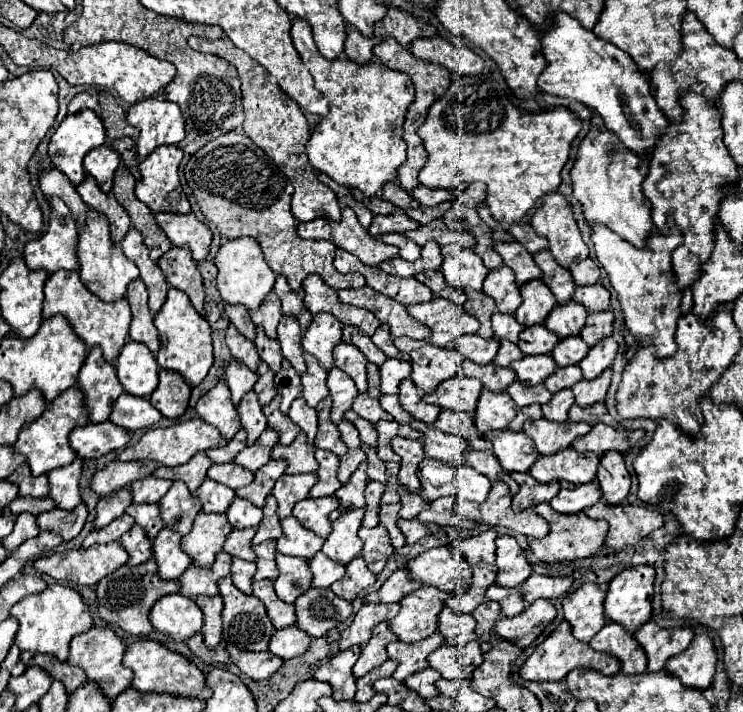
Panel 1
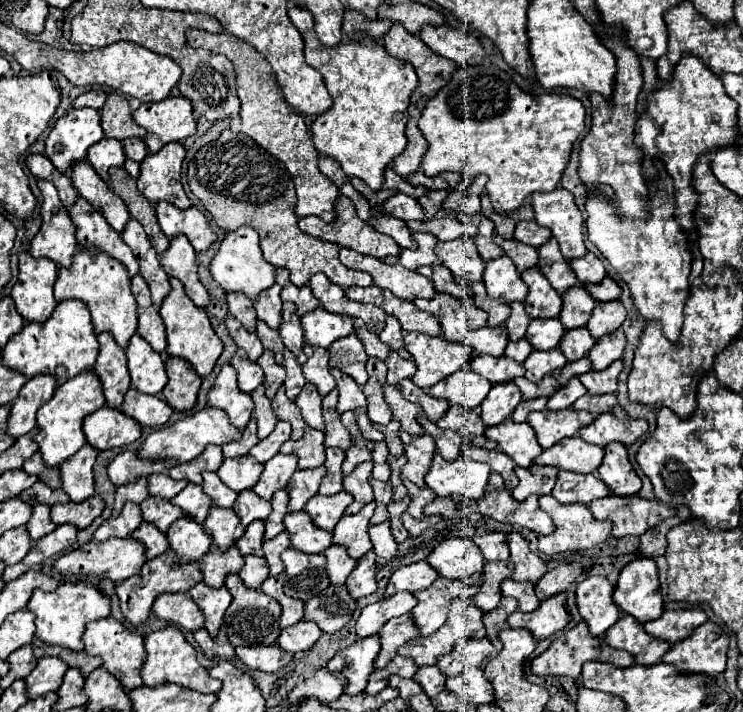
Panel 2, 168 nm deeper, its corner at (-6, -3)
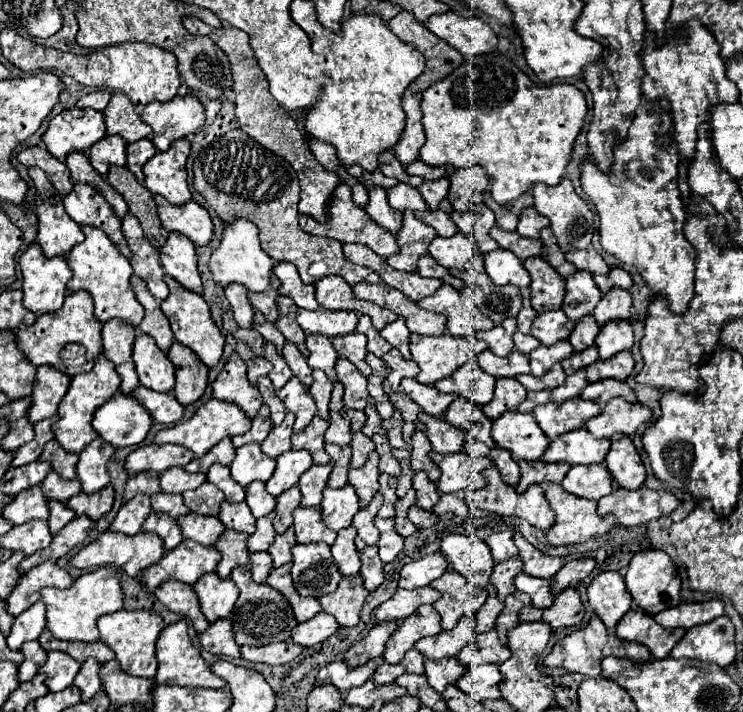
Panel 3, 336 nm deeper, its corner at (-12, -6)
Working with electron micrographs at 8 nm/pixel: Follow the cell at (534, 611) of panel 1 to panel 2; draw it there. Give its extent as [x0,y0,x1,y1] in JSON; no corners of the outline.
[508,596,568,640]

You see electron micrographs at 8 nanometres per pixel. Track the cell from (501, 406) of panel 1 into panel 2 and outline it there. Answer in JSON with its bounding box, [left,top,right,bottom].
[480,382,522,428]

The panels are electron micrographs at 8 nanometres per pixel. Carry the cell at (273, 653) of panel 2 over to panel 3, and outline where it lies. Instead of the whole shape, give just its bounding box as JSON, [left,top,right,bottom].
[242,643,302,665]

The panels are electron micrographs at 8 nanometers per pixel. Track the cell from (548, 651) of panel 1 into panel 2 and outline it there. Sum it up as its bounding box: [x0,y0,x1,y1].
[530,622,634,678]

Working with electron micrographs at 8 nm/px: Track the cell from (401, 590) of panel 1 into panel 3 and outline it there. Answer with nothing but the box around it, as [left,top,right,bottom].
[398,551,448,589]

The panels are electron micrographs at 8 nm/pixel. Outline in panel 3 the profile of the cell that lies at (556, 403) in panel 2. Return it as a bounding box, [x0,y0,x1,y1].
[552,369,588,401]

